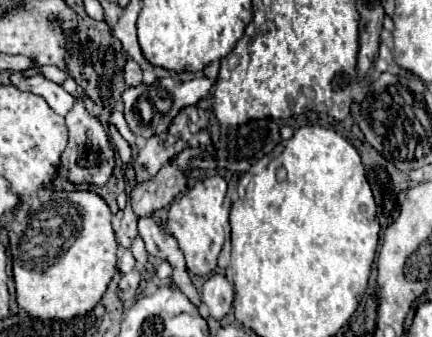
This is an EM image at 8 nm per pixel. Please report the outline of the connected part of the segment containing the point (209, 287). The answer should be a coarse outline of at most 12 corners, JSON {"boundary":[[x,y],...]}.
{"boundary":[[222,273],[210,275],[202,301],[220,321],[232,309],[234,287]]}

